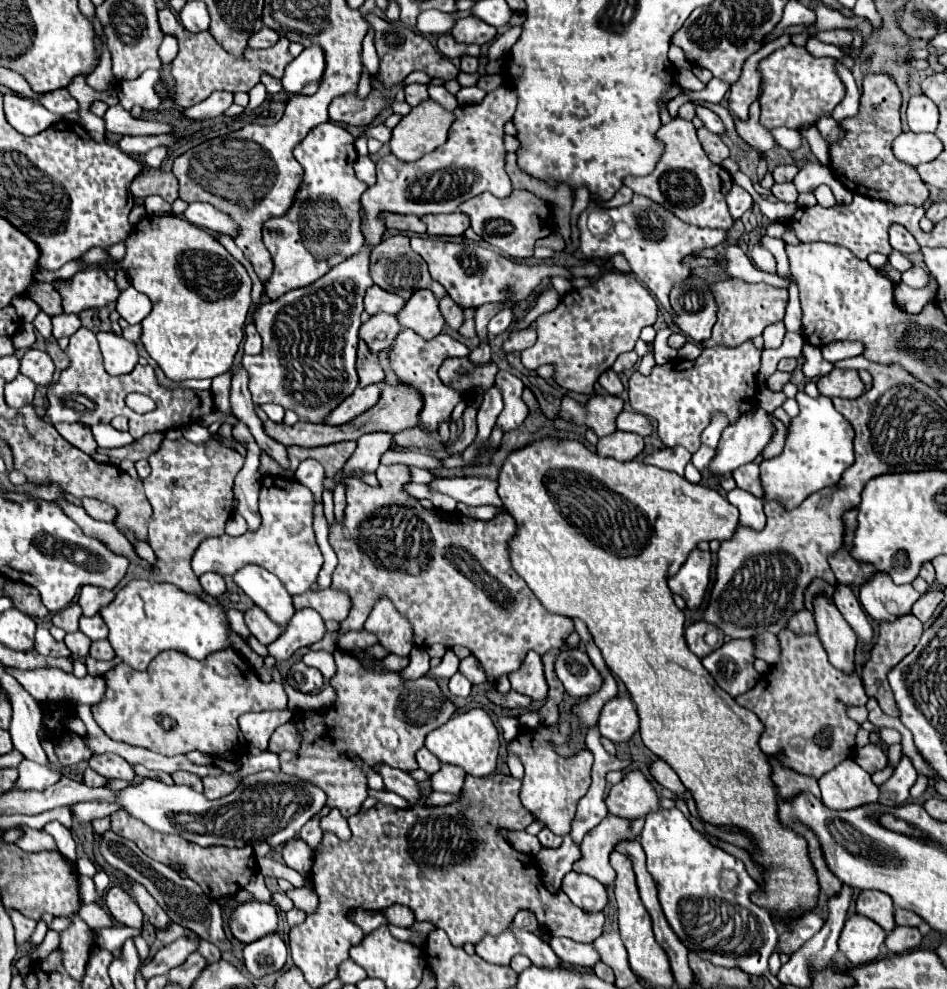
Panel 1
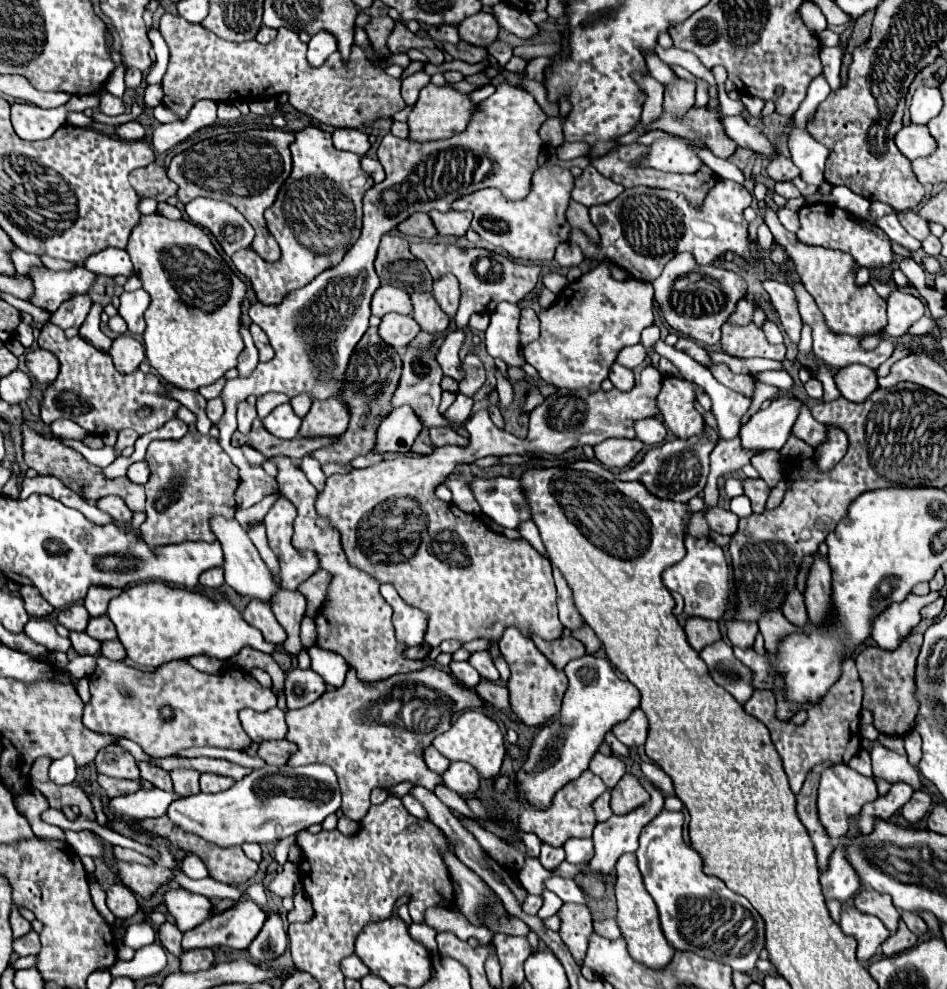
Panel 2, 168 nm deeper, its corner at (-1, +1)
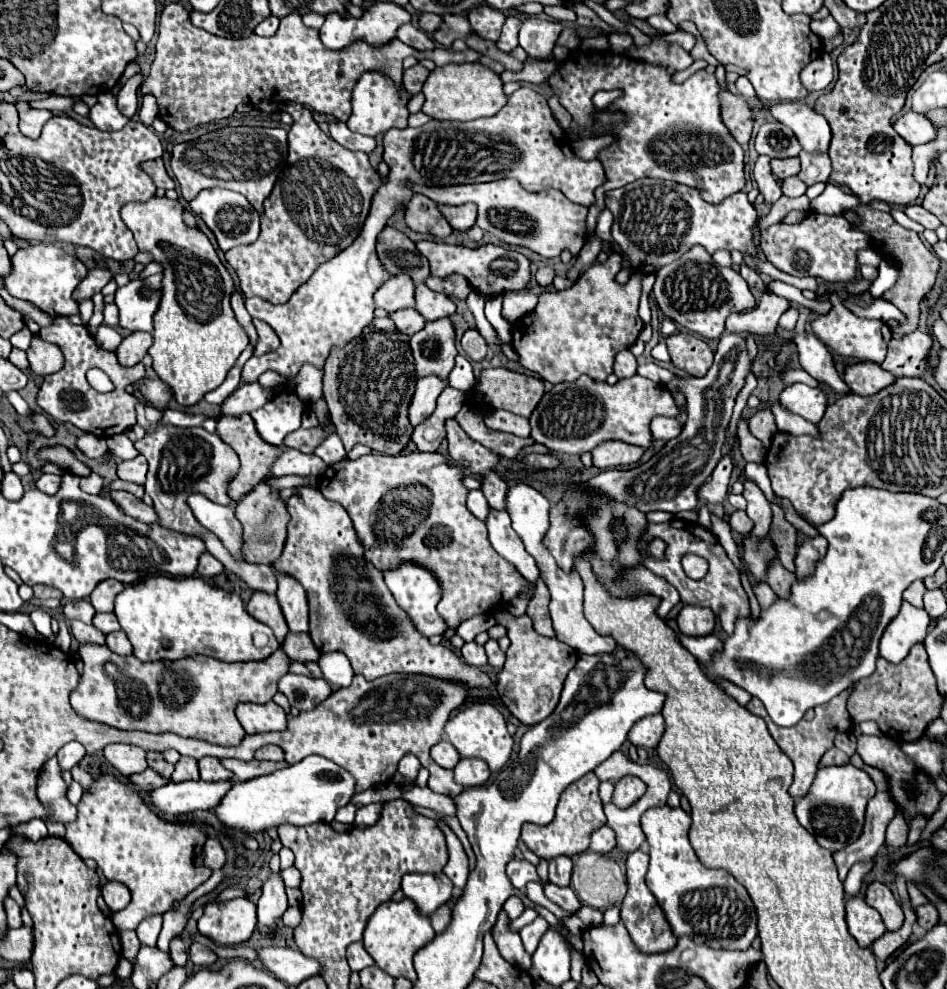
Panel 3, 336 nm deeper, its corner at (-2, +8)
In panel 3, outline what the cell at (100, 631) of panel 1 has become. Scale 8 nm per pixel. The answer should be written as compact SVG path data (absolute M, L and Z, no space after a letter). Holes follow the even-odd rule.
M97 613L95 617L93 617L93 625L101 631L101 633L111 633L111 631L117 631L117 629L121 629L119 627L119 621L117 621L117 617L113 615L113 613Z

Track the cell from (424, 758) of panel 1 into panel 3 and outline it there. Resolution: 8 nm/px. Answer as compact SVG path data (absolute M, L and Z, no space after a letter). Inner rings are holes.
M439 741L431 747L431 757L435 763L439 763L443 769L453 769L461 755L455 751L455 747L449 741Z

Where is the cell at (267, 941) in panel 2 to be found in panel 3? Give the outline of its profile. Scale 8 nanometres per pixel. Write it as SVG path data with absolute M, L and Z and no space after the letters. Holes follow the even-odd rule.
M273 873L261 889L261 897L257 903L257 917L259 917L259 933L263 937L273 937L277 923L281 921L281 915L287 909L287 895L281 875Z

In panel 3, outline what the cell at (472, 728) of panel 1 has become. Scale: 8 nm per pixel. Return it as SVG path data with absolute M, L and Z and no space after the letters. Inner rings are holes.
M473 703L473 705L461 709L445 725L445 737L459 751L461 757L483 759L493 773L499 771L507 763L507 759L511 755L511 747L513 747L513 739L507 733L503 715L493 705L487 705L487 703Z

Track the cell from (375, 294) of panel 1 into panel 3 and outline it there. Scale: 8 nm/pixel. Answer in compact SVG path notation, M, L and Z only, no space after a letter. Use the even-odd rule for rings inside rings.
M395 275L395 277L387 279L387 283L383 287L377 289L375 305L385 309L387 313L393 313L393 311L399 311L405 307L415 307L413 291L415 291L415 285L413 285L411 277Z

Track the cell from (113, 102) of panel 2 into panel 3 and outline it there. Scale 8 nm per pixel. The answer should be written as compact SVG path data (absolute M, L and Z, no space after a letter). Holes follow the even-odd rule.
M137 73L137 75L133 75L133 77L119 89L119 93L117 93L117 107L119 107L119 111L121 111L123 115L127 115L127 117L133 117L135 111L137 111L137 107L139 107L137 87L141 85L141 81L143 81L143 75Z

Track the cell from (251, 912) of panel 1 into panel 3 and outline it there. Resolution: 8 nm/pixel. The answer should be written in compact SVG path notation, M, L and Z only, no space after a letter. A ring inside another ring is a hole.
M247 897L231 901L213 901L205 905L203 917L197 921L201 935L207 935L217 945L245 943L257 925L257 907Z

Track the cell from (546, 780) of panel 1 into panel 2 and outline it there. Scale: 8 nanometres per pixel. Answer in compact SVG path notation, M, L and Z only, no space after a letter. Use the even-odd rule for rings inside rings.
M586 770L576 782L566 784L566 788L562 788L560 792L556 792L554 802L548 810L536 810L536 808L526 808L520 814L520 822L518 828L520 832L534 832L540 842L550 844L550 846L564 846L564 842L568 838L590 838L592 830L596 826L596 816L592 810L592 802L606 790L604 782L592 774L590 770Z

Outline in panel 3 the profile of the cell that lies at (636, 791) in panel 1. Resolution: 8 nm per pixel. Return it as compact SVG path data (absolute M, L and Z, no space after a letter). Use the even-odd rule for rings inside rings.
M627 775L623 779L619 779L615 783L615 793L613 793L613 803L617 807L629 807L633 805L637 799L641 799L647 791L647 785L635 777L635 775Z

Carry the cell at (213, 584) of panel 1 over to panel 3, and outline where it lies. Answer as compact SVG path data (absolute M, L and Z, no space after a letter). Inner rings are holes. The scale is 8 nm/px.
M203 553L199 557L199 567L197 567L197 573L201 577L215 577L215 575L221 575L223 573L223 563L217 561L211 553Z

